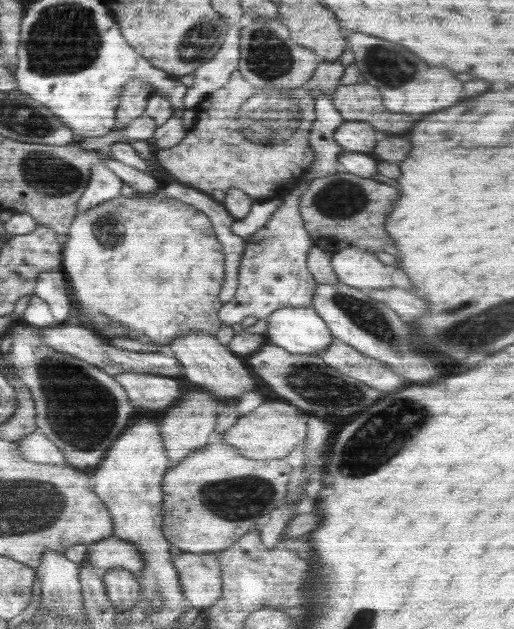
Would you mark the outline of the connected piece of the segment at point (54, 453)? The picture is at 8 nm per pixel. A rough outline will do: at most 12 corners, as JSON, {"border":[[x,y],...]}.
{"border":[[40,432],[16,441],[38,464],[66,464],[64,453]]}

